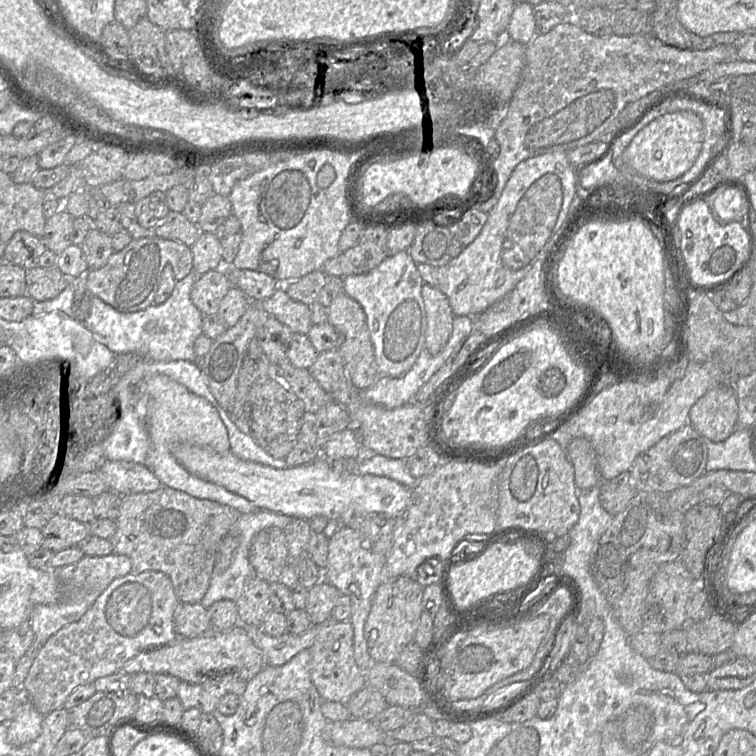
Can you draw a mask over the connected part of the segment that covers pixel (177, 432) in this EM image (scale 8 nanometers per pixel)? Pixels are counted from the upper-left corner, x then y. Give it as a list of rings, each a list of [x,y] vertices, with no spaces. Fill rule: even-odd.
[[[166,375],[147,377],[132,386],[129,393],[132,402],[135,402],[141,393],[147,397],[146,423],[150,436],[150,449],[144,465],[160,480],[162,486],[182,491],[194,498],[211,500],[233,507],[242,514],[257,510],[246,498],[190,473],[171,453],[171,445],[179,442],[200,445],[218,453],[230,451],[227,429],[217,409],[211,403],[193,394],[184,385]]]

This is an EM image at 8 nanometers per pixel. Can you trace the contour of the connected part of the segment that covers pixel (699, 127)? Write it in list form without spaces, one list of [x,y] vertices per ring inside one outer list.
[[[691,111],[666,113],[643,127],[623,152],[623,161],[639,175],[657,182],[679,178],[696,161],[704,140],[702,120]]]

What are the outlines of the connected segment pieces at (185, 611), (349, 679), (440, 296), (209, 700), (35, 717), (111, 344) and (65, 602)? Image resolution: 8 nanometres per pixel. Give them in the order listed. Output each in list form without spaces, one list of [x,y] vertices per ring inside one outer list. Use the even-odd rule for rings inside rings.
[[[181,603],[174,614],[174,627],[178,638],[192,639],[212,627],[208,609],[200,603]]]
[[[328,621],[318,626],[311,654],[310,674],[313,684],[323,700],[346,703],[366,685],[366,675],[358,668],[354,658],[354,630],[350,621]]]
[[[423,284],[422,297],[427,315],[425,349],[439,354],[446,346],[453,330],[454,314],[448,298],[437,287]]]
[[[223,673],[205,680],[202,685],[200,709],[202,712],[213,713],[223,696],[229,693],[241,696],[247,682],[237,673]]]
[[[26,700],[15,718],[7,724],[7,741],[13,746],[29,744],[41,734],[43,717],[32,702]]]
[[[195,272],[176,281],[168,299],[137,312],[120,312],[99,297],[91,295],[91,307],[82,323],[95,339],[116,354],[135,353],[152,361],[185,360],[197,362],[194,342],[203,334],[203,314],[191,301],[191,290],[197,279]]]
[[[115,553],[107,556],[84,555],[76,563],[53,570],[58,584],[60,602],[51,605],[38,604],[32,609],[30,615],[30,624],[38,647],[42,647],[62,627],[78,621],[114,579],[131,573],[131,560],[125,555]]]

